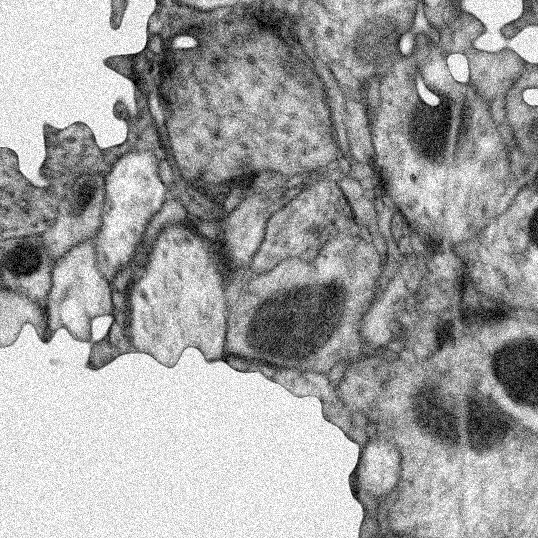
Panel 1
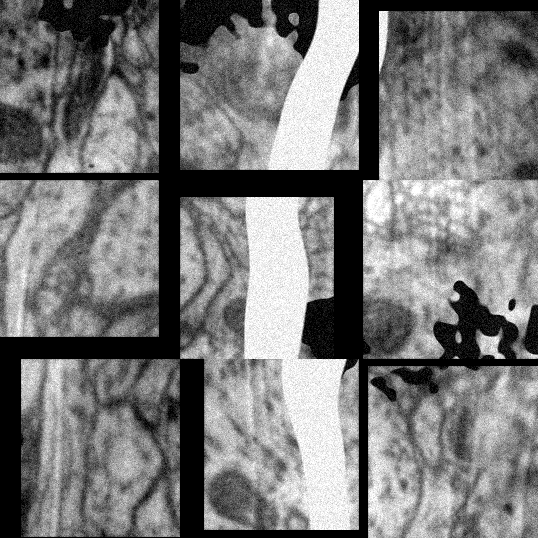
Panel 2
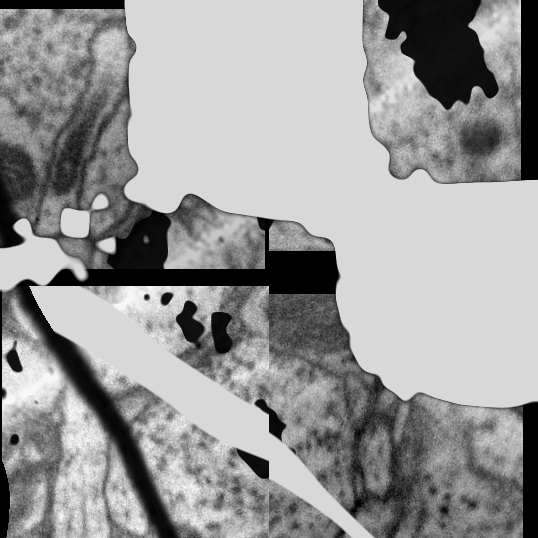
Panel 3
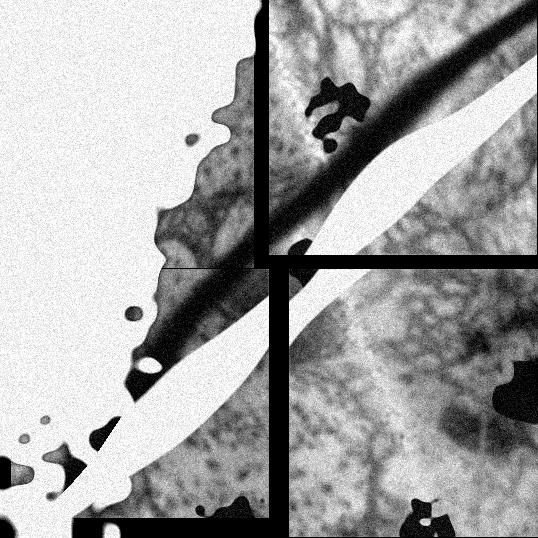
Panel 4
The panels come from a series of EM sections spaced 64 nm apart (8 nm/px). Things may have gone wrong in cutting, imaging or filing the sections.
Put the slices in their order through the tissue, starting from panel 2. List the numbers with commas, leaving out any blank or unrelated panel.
2, 3, 4, 1

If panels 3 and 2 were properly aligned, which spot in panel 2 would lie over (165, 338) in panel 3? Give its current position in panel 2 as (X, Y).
(126, 292)

